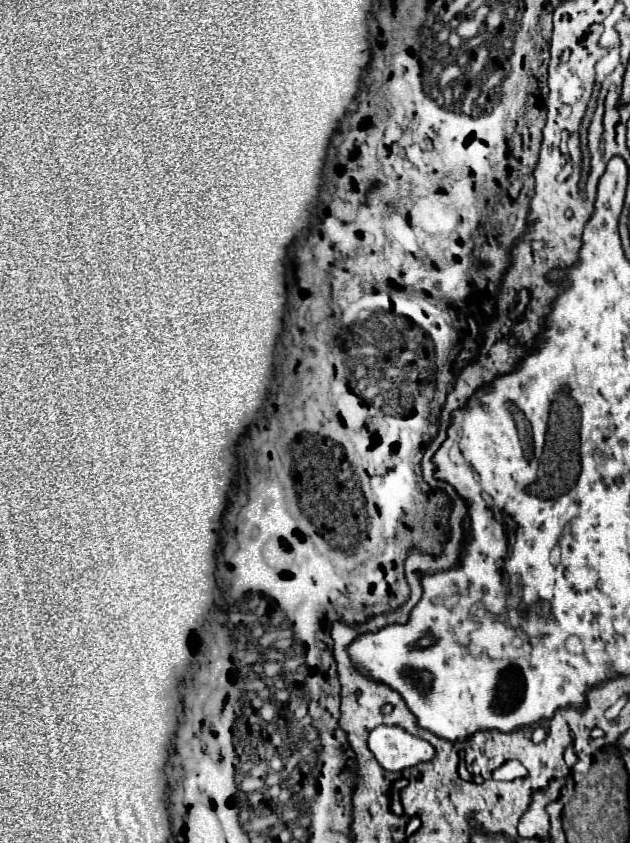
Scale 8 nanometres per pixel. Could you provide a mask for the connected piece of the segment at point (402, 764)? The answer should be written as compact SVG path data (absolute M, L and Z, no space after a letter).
M378 725L368 737L368 747L378 763L388 771L414 767L436 755L436 749L428 741L410 735L398 725Z

